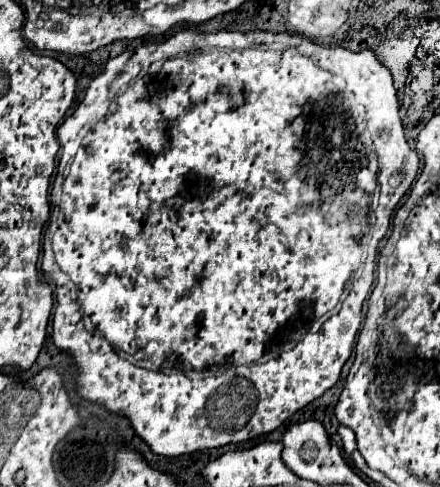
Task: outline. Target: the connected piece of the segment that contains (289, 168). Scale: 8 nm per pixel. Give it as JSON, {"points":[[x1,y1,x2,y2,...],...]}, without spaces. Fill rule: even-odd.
{"points":[[183,23,183,24,181,24,181,25,179,25,179,27,177,27,177,28,175,28,175,30,172,30,172,31,171,31,171,35,170,35,170,36,169,36,169,37,168,37,168,39,167,39,167,40,166,40,166,41,164,41,164,42,162,42,162,43,159,43,159,45,158,45,158,36,152,36,152,37,150,37,150,35,147,35,147,36,144,36,144,37,143,37,143,38,137,38,137,39,141,39,141,45,139,45,139,47,133,47,133,49,128,49,128,50,127,50,127,51,125,51,125,53,123,53,123,55,119,55,119,57,117,57,117,59,113,59,113,61,109,61,109,63,107,63,107,67,105,67,105,71,103,71,103,73,101,73,101,75,97,75,97,77,95,77,95,79,93,79,93,83,91,83,91,85,89,85,89,89,87,89,87,93,85,93,85,97,83,97,83,101,81,101,81,103,79,103,79,107,77,107,77,109,75,109,75,111,73,111,73,115,71,115,71,117,67,117,67,119,65,119,65,121,63,121,63,123,61,123,61,125,59,125,59,129,57,129,57,141,59,141,59,145,61,145,61,161,59,161,59,177,63,177,63,179,61,179,61,191,59,191,59,195,53,195,53,209,55,209,55,211,53,211,53,215,51,215,51,221,49,221,49,227,47,227,47,230,46,230,46,232,45,232,45,234,44,234,44,237,43,237,43,241,42,241,42,255,41,255,41,269,42,269,42,271,47,271,47,273,49,273,49,279,51,279,51,283,55,283,55,287,57,287,57,291,55,291,55,299,57,299,57,307,55,307,55,317,53,317,53,343,55,343,55,345,57,345,57,347,59,347,59,349,61,349,61,351,67,351,67,353,71,353,71,355,73,355,73,359,75,359,75,363,77,363,77,367,79,367,79,377,77,377,77,391,79,391,79,393,81,393,81,397,85,397,85,399,89,399,89,401,93,401,93,403,99,403,99,405,105,405,105,407,107,407,107,409,109,409,109,411,111,411,111,413,123,413,123,415,125,415,125,417,127,417,127,419,129,419,129,423,131,423,131,427,133,427,133,429,135,429,135,433,137,433,137,435,139,435,139,437,141,437,141,439,143,439,143,441,145,441,145,443,147,443,147,445,149,445,149,447,151,447,151,451,153,451,153,453,157,453,157,455,167,455,167,457,177,457,177,455,183,455,183,453,193,453,193,451,201,451,201,449,211,449,211,447,221,447,221,445,229,445,229,443,243,443,243,441,247,441,247,439,251,439,251,437,257,437,257,435,263,435,263,433,269,433,269,431,275,431,275,429,277,429,277,427,279,427,279,425,281,425,281,423,283,423,283,421,285,421,285,419,289,419,289,417,291,417,291,415,293,415,293,413,295,413,295,411,297,411,297,409,301,409,301,407,305,407,305,405,307,405,307,403,311,403,311,401,313,401,313,399,317,399,317,397,321,397,321,395,323,395,323,393,325,393,325,391,327,391,327,389,329,389,329,387,333,387,333,385,335,385,335,381,337,381,337,379,339,379,339,373,341,373,341,367,343,367,343,365,345,365,345,361,347,361,347,359,349,359,349,357,351,357,351,351,353,351,353,345,355,345,355,339,357,339,357,335,359,335,359,331,361,331,361,325,363,325,363,319,364,319,364,318,363,318,363,305,364,305,364,303,365,303,365,299,367,299,367,298,368,298,368,296,369,296,369,295,370,295,370,293,371,293,371,288,372,288,372,284,373,284,373,282,374,282,374,279,375,279,375,278,374,278,374,271,375,271,375,268,376,268,376,263,375,263,375,262,376,262,376,260,377,260,377,256,378,256,378,255,377,255,377,253,378,253,378,250,379,250,379,242,380,242,380,241,381,241,381,237,383,237,383,235,385,235,385,233,387,233,387,231,388,231,388,229,389,229,389,227,390,227,390,220,391,220,391,213,393,213,393,211,394,211,394,209,395,209,395,208,396,208,396,205,397,205,397,204,398,204,398,203,399,203,399,201,400,201,400,200,401,200,401,197,403,197,403,195,405,195,405,193,407,193,407,191,409,191,409,189,411,189,411,185,413,185,413,181,415,181,415,177,417,177,417,171,419,171,419,157,417,157,417,153,415,153,415,151,413,151,413,149,411,149,411,147,409,147,409,145,407,145,407,141,405,141,405,135,403,135,403,125,401,125,401,119,399,119,399,103,397,103,397,91,395,91,395,87,393,87,393,81,391,81,391,73,389,73,389,69,387,69,387,67,385,67,385,65,381,65,381,63,379,63,379,61,377,61,377,57,375,57,375,55,373,55,373,51,359,51,359,53,353,53,353,51,347,51,347,49,343,49,343,47,323,47,323,45,317,45,317,43,313,43,313,41,309,41,309,39,305,39,305,37,299,37,299,35,289,35,289,33,271,33,271,31,253,31,253,33,231,33,231,31,219,31,219,33,205,33,205,31,193,31,193,29,189,29,189,25,199,25,199,24,194,24,194,23],[307,111,315,111,315,121,313,121,313,119,309,119,309,117,307,117],[367,232,368,232,368,233,369,233,369,237,373,237,373,239,371,239,371,245,369,245,369,241,367,241,367,243,365,243,365,233,367,233],[365,245,367,245,367,247,369,247,369,255,367,255,367,261,365,261,365,262,364,262,364,263,365,263,365,265,363,265,363,269,361,269,361,275,359,275,359,277,357,277,357,279,353,279,353,275,355,275,355,271,357,271,357,267,361,267,361,261,363,261,363,257,365,257,365,251,367,251,367,249,365,249],[81,307,83,307,83,311,85,311,85,315,87,315,87,317,89,317,89,319,91,319,91,323,93,323,93,328,94,328,94,330,95,330,95,331,96,331,96,333,93,333,93,331,89,331,89,329,87,329,87,327,85,327,85,321,83,321,83,319,81,319],[293,323,295,323,295,327,297,327,297,325,299,325,299,327,307,327,307,325,310,325,310,328,308,328,308,332,307,332,307,333,306,333,306,335,305,335,305,337,303,337,303,339,301,339,301,343,297,343,297,345,295,345,295,349,291,349,291,351,287,351,287,353,281,353,281,355,279,355,279,357,277,357,277,359,271,359,271,361,267,361,267,363,255,363,255,361,259,361,259,359,261,359,261,357,263,357,263,355,265,355,265,353,275,353,275,351,277,351,277,353,279,353,279,351,281,351,281,345,283,345,283,343,285,343,285,341,287,341,287,339,289,339,289,327,291,327,291,325,293,325],[121,353,125,353,125,355,129,355,129,357,133,357,133,359,147,359,147,361,151,361,151,363,153,363,153,365,155,365,155,367,159,367,159,369,173,369,173,367,175,367,175,369,179,369,179,372,178,372,178,370,177,370,177,371,170,371,170,372,169,372,169,371,166,371,166,373,165,373,165,372,164,372,164,371,162,371,162,370,159,370,159,371,150,371,150,370,147,370,147,369,141,369,141,367,137,367,137,363,135,363,135,361,133,361,133,363,131,363,131,361,129,361,129,359,125,359,125,357,123,357,123,355,121,355],[215,363,217,363,217,365,219,365,219,363,221,363,221,365,233,365,233,367,237,367,237,365,243,365,243,363,251,363,251,365,245,365,245,367,239,367,239,369,237,369,237,371,233,371,233,373,223,373,223,375,217,375,217,377,205,377,205,379,201,379,201,381,193,381,193,379,189,379,189,377,187,377,187,375,185,375,185,374,184,374,184,373,183,373,183,372,182,372,182,371,191,371,191,369,195,369,195,371,201,371,201,369,211,369,211,367,215,367]]}

